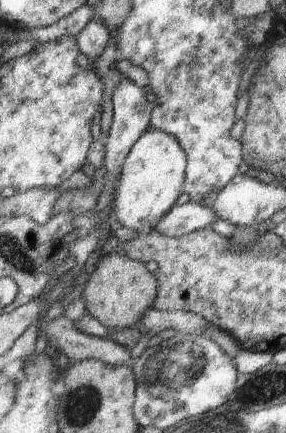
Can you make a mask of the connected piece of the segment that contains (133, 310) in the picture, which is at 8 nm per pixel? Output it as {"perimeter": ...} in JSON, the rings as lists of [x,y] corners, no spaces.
{"perimeter":[[[108,254],[100,259],[90,274],[83,297],[88,312],[104,326],[125,329],[137,325],[142,316],[154,307],[160,283],[143,262],[138,262],[122,254]]]}

